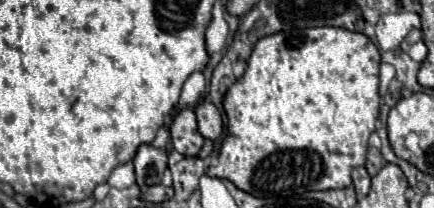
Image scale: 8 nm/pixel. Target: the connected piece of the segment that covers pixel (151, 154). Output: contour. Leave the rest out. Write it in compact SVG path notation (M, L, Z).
M141 145L133 159L137 183L141 187L151 187L161 183L163 171L167 169L167 153L153 145Z

